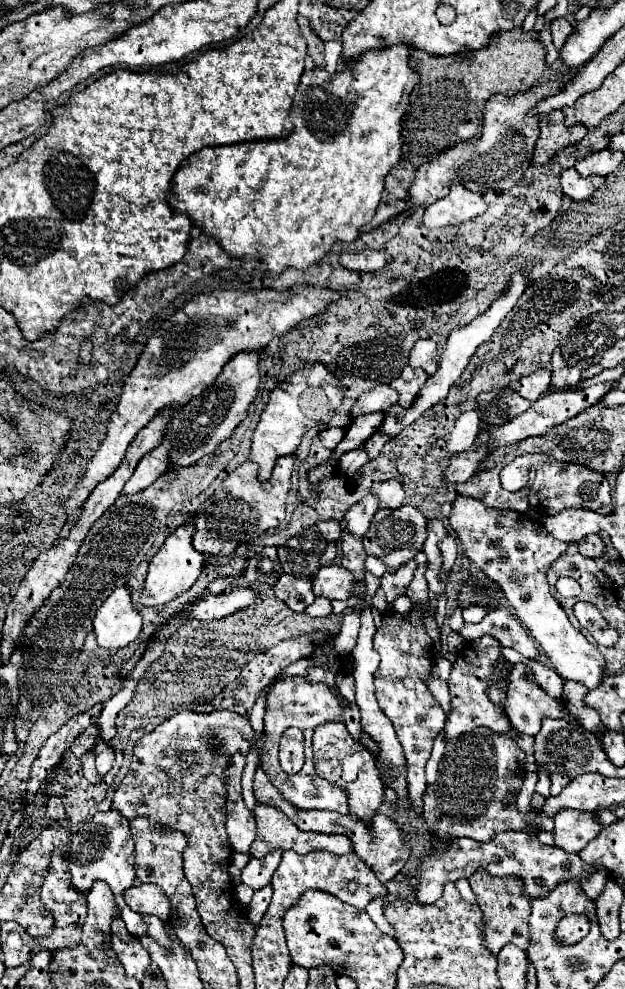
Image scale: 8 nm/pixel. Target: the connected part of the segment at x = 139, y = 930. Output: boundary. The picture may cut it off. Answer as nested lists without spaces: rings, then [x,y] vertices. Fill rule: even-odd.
[[[106,810],[106,812],[96,812],[90,822],[84,822],[82,828],[72,836],[70,842],[70,874],[72,874],[72,886],[76,890],[90,890],[90,884],[96,880],[104,880],[116,898],[116,904],[122,910],[122,918],[126,924],[126,930],[134,936],[144,936],[144,922],[142,916],[128,910],[124,902],[124,890],[134,884],[134,858],[132,858],[132,838],[130,838],[130,826],[128,820],[120,816],[116,810]]]

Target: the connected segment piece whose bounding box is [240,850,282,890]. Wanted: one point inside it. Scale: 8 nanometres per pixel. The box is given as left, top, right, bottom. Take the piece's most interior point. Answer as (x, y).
(258, 872)

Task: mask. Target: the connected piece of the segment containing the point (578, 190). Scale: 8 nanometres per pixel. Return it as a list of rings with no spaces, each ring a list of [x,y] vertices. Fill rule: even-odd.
[[[574,168],[564,170],[562,176],[560,176],[562,190],[564,190],[564,194],[570,196],[572,200],[586,200],[586,198],[590,198],[590,196],[600,188],[602,182],[604,182],[602,176],[582,178]]]

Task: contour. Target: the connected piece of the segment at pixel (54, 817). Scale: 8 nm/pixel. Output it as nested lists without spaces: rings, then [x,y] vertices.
[[[58,796],[48,798],[48,810],[46,810],[45,817],[52,820],[52,822],[63,822],[66,819],[64,804]]]

